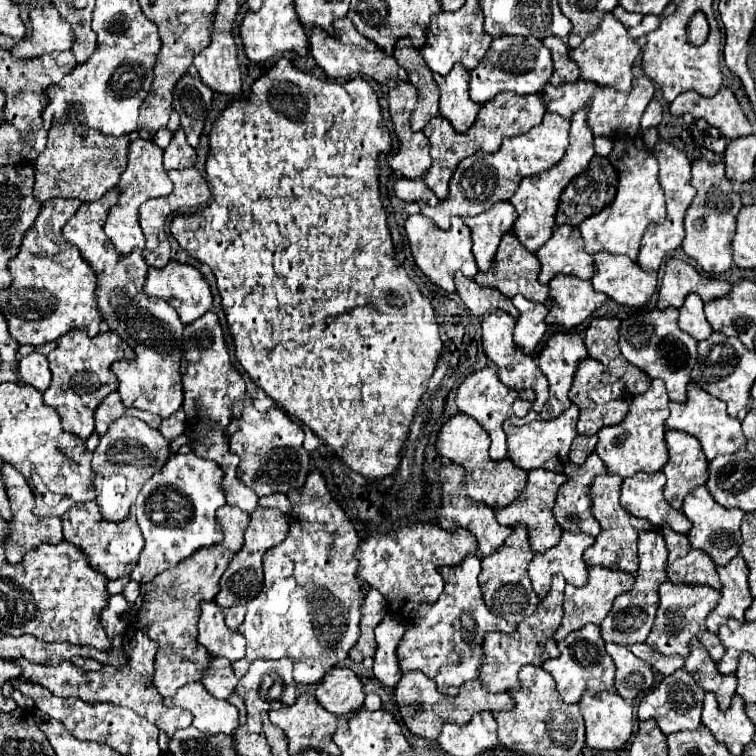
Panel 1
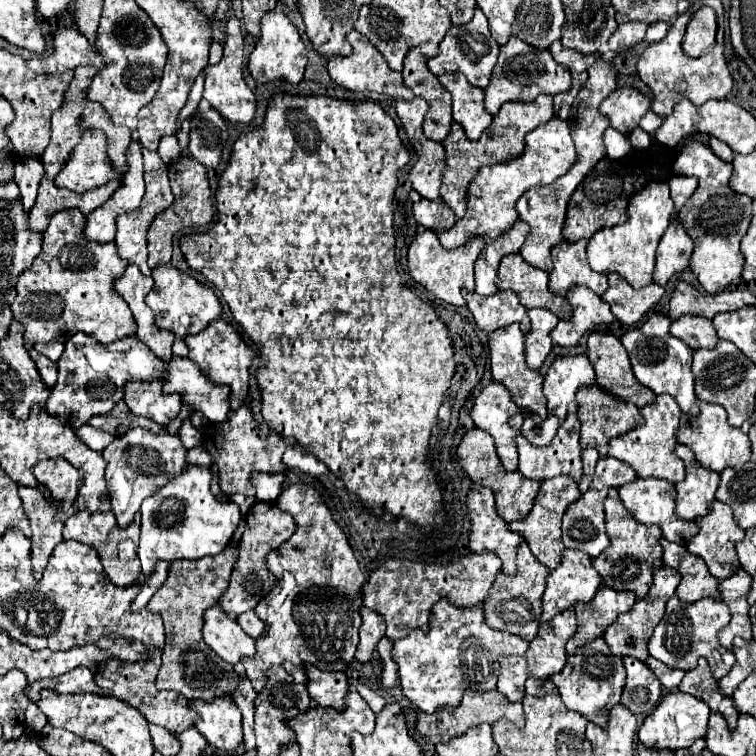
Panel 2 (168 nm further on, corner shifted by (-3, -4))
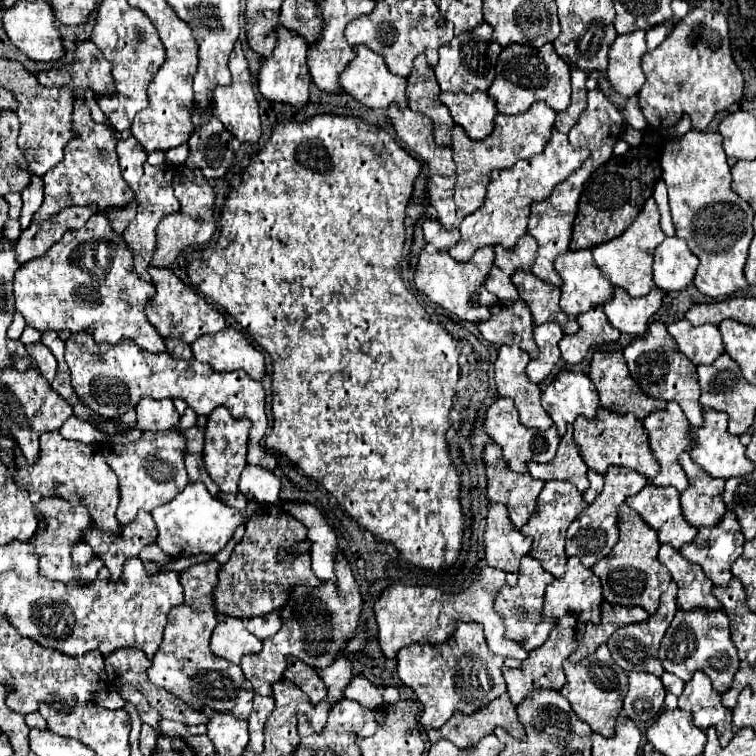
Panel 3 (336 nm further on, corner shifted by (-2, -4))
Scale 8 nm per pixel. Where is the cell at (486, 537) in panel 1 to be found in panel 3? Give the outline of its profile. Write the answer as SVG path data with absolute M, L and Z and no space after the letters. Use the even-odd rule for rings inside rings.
M489 502L483 544L487 564L501 568L507 574L507 584L515 586L519 578L519 562L529 552L531 540L511 524L505 506Z

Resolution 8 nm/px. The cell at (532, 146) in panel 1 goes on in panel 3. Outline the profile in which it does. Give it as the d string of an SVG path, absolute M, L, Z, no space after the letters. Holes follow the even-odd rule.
M551 130L549 142L541 154L531 156L529 160L521 160L511 168L505 170L493 170L491 180L487 186L485 202L479 210L463 218L461 222L461 240L449 248L449 254L457 262L465 262L473 256L473 252L481 246L493 246L501 244L503 248L513 248L515 242L527 232L527 218L529 218L529 206L533 202L545 200L553 188L563 182L569 174L573 174L581 164L587 160L589 150L585 148L573 148L567 140L567 134L561 134L559 130Z

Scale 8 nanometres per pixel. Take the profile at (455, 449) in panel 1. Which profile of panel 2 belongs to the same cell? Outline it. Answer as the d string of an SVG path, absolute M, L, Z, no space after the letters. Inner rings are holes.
M470 430L466 432L466 436L462 438L460 446L458 446L458 462L462 464L462 468L468 472L468 476L472 478L474 484L478 486L486 486L496 494L496 502L498 502L498 516L504 518L506 522L514 522L514 520L522 520L526 518L526 514L532 510L534 498L540 490L540 482L522 478L522 474L516 472L506 472L504 466L500 464L500 458L496 454L494 448L494 440L490 438L490 434L486 434L484 430Z

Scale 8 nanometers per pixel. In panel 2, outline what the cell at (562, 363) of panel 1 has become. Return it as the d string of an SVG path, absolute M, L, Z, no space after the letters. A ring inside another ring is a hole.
M586 356L556 358L544 376L544 396L548 400L548 414L560 422L578 410L576 392L582 386L594 384L594 368Z

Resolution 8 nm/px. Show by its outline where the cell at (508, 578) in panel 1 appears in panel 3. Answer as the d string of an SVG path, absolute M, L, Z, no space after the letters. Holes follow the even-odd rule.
M525 556L521 558L521 570L519 570L519 584L517 586L503 586L495 598L495 610L497 614L501 614L501 620L505 622L505 638L519 642L527 652L535 650L537 646L541 646L555 620L543 620L541 618L541 610L543 610L543 594L547 584L553 580L553 576L549 572L543 570L543 566L533 558L533 556Z

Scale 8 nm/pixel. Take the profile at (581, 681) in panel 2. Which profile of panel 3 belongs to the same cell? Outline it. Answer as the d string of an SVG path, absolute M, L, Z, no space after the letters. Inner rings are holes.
M601 644L597 648L597 652L585 656L577 664L565 660L563 670L565 670L565 676L567 676L567 684L559 692L569 700L571 710L577 714L577 718L587 722L593 728L593 732L599 732L605 738L609 738L613 734L615 718L621 712L621 704L623 704L625 690L627 690L625 670L615 664L615 660L609 654L607 644Z

